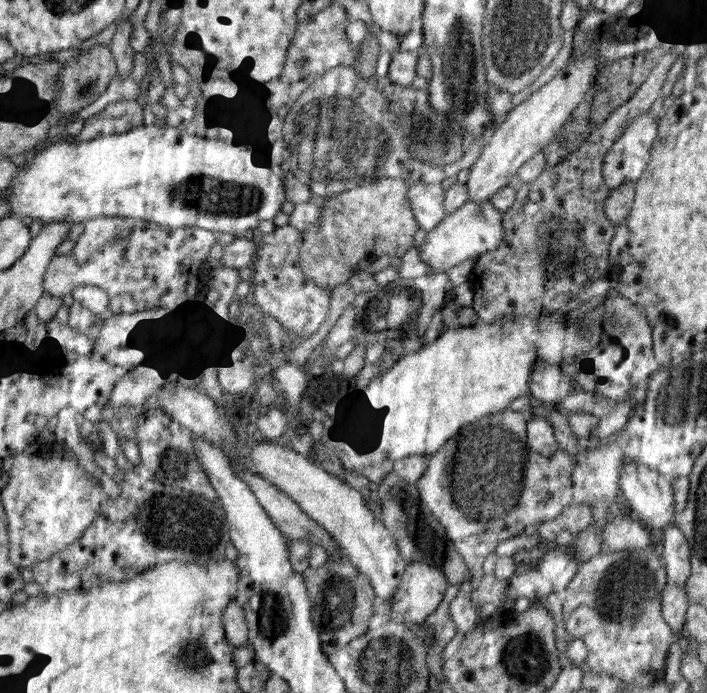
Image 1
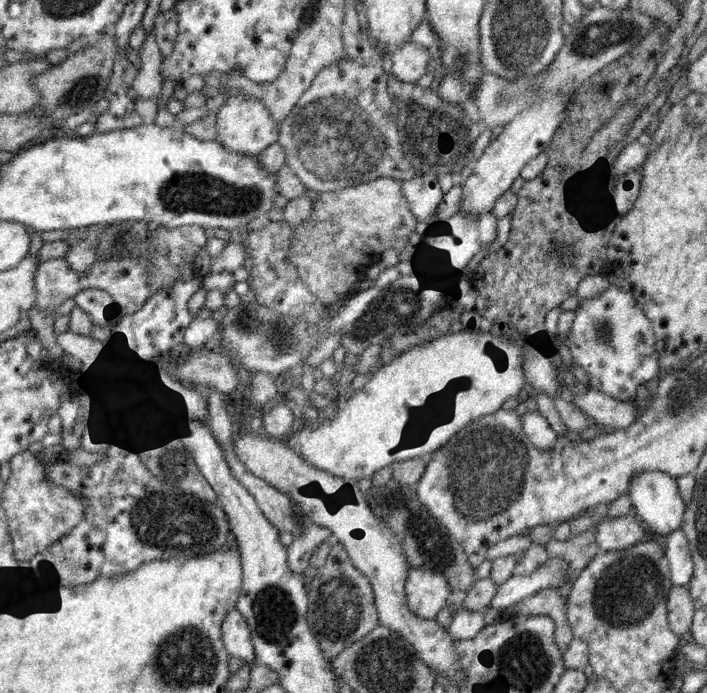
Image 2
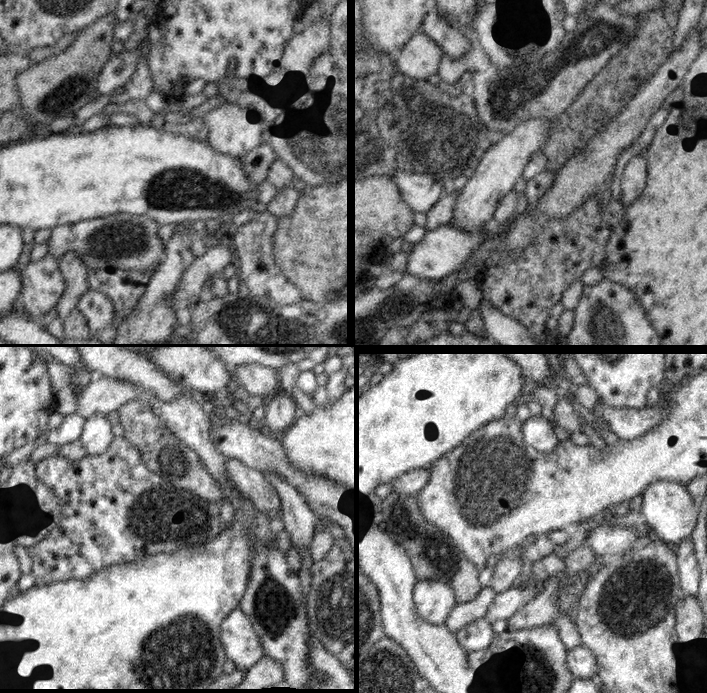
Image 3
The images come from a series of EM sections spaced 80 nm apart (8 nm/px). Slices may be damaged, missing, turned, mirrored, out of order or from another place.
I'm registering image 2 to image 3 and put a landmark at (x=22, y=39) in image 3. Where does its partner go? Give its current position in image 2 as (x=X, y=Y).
(x=29, y=42)

